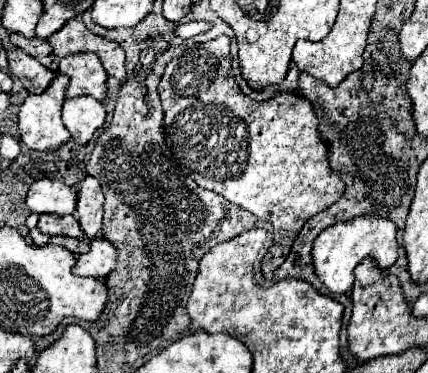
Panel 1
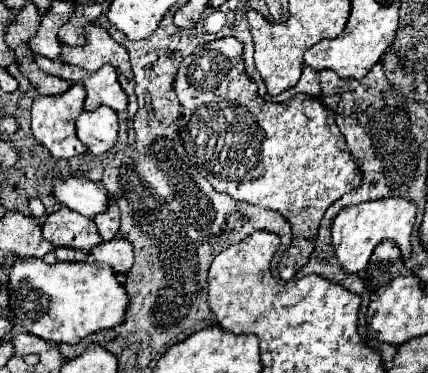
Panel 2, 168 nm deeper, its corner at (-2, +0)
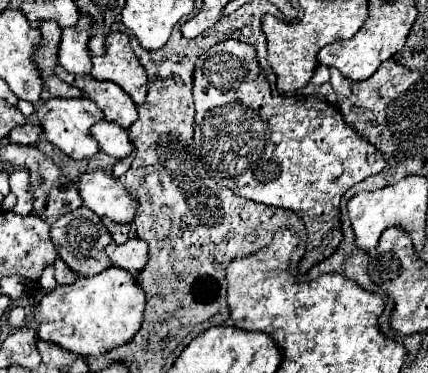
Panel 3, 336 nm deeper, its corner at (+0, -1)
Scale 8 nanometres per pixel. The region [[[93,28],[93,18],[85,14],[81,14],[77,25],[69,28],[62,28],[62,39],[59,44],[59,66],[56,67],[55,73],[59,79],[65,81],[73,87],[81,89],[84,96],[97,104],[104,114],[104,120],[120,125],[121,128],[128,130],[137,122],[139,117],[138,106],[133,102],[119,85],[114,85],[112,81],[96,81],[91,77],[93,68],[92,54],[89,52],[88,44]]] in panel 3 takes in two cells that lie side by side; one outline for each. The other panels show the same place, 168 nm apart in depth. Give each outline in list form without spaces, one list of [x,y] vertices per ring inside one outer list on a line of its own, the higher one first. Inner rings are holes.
[[[81,14],[77,25],[62,28],[62,39],[59,44],[59,66],[69,73],[90,75],[93,63],[88,44],[93,28],[93,18]]]
[[[60,66],[55,73],[59,79],[73,87],[81,89],[84,96],[97,104],[104,114],[104,120],[120,125],[128,130],[137,122],[138,106],[119,85],[112,81],[96,81],[90,75],[79,75],[67,72]]]

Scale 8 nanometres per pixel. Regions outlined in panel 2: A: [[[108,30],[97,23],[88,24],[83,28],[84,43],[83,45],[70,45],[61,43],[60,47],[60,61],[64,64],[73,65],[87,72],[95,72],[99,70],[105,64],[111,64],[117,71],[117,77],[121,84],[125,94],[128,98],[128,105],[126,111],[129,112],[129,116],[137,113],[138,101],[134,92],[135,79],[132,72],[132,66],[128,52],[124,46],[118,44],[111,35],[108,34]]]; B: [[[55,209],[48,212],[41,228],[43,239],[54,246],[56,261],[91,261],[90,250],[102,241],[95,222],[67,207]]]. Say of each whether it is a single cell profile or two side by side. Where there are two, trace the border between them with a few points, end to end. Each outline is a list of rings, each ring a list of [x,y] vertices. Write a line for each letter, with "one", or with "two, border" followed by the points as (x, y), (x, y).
A: one
B: two, border (54, 247), (66, 245), (77, 247), (89, 253)

